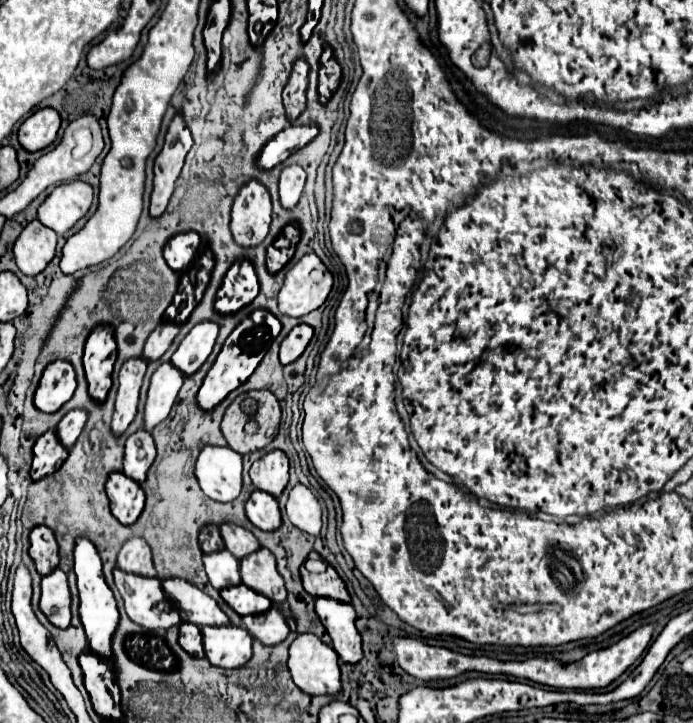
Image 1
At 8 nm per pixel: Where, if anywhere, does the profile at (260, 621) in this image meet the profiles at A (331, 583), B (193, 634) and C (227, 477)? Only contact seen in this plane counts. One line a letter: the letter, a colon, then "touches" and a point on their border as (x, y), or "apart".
A: apart
B: apart
C: apart

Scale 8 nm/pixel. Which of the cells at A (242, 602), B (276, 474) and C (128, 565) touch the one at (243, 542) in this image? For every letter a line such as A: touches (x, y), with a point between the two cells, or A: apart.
A: apart
B: apart
C: apart

